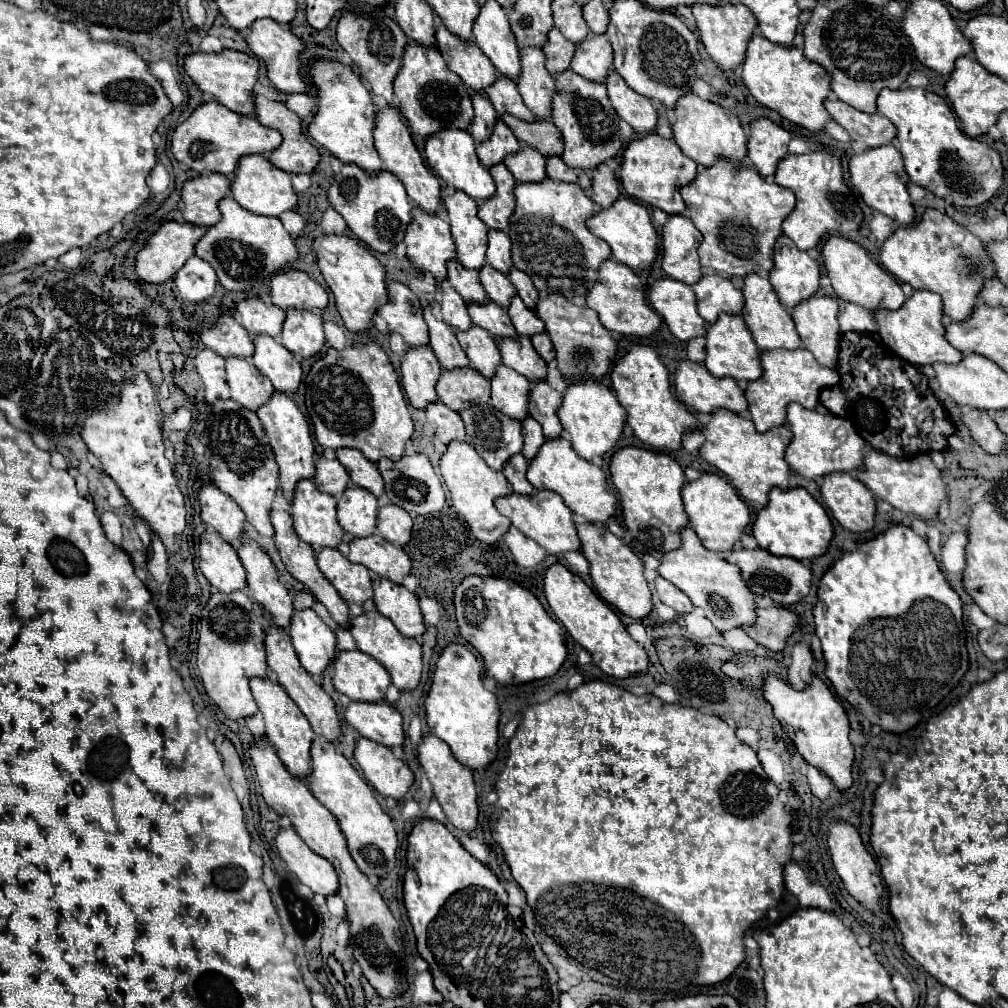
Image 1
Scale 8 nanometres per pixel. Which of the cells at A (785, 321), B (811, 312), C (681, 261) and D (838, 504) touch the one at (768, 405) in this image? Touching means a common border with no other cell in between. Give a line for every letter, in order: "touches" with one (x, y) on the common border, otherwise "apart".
A: touches (780, 348)
B: touches (815, 358)
C: apart
D: apart

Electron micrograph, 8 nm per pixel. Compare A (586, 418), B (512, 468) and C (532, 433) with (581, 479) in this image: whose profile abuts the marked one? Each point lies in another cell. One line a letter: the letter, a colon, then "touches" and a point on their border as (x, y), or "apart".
A: touches (573, 448)
B: touches (527, 477)
C: touches (538, 450)

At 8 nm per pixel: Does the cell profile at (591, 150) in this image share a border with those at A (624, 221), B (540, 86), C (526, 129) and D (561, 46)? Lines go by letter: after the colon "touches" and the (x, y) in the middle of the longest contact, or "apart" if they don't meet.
A: apart
B: touches (551, 95)
C: touches (559, 132)
D: touches (561, 71)

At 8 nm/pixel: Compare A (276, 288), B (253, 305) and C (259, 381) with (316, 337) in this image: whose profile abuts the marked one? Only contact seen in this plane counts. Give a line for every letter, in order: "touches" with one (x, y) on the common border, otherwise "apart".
A: touches (302, 308)
B: touches (283, 323)
C: apart

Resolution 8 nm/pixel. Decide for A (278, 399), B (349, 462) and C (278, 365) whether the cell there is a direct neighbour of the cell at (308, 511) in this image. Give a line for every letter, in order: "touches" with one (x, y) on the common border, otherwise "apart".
A: touches (296, 484)
B: apart
C: apart

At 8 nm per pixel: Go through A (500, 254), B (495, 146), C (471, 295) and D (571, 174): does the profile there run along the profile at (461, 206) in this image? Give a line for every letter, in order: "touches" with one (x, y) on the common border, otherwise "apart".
A: touches (487, 245)
B: apart
C: touches (465, 267)
D: apart

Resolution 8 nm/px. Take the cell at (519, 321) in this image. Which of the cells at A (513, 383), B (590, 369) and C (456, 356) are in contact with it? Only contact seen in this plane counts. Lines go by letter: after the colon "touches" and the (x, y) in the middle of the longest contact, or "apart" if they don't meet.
A: apart
B: touches (540, 319)
C: apart

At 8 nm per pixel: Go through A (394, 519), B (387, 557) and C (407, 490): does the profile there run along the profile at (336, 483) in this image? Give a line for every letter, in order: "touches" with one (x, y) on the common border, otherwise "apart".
A: apart
B: apart
C: apart

